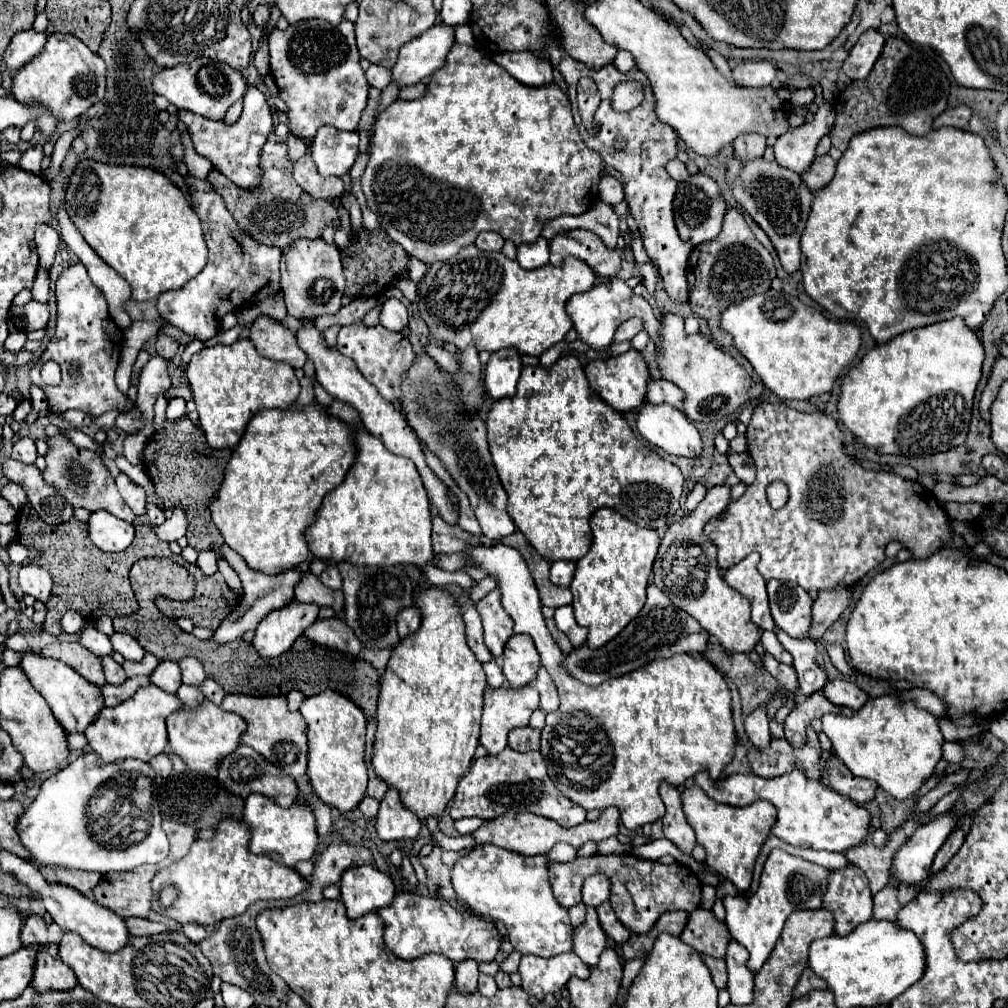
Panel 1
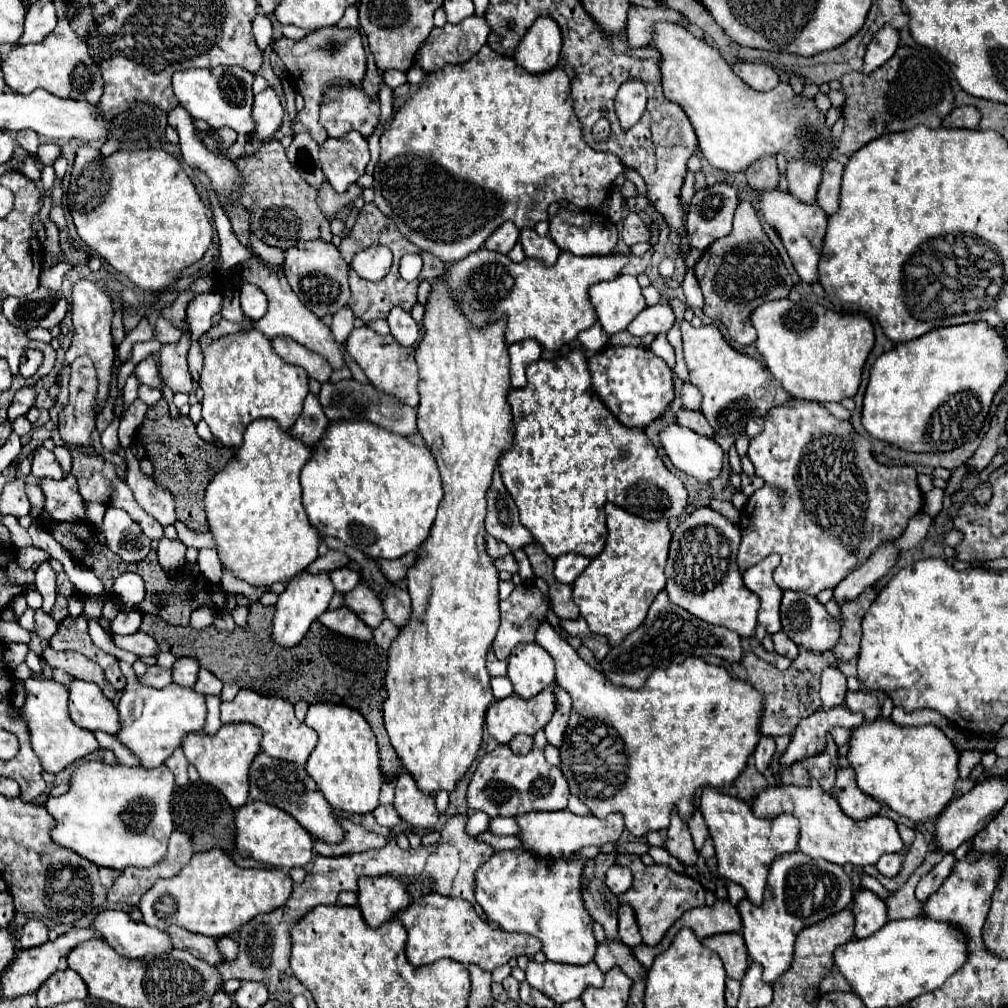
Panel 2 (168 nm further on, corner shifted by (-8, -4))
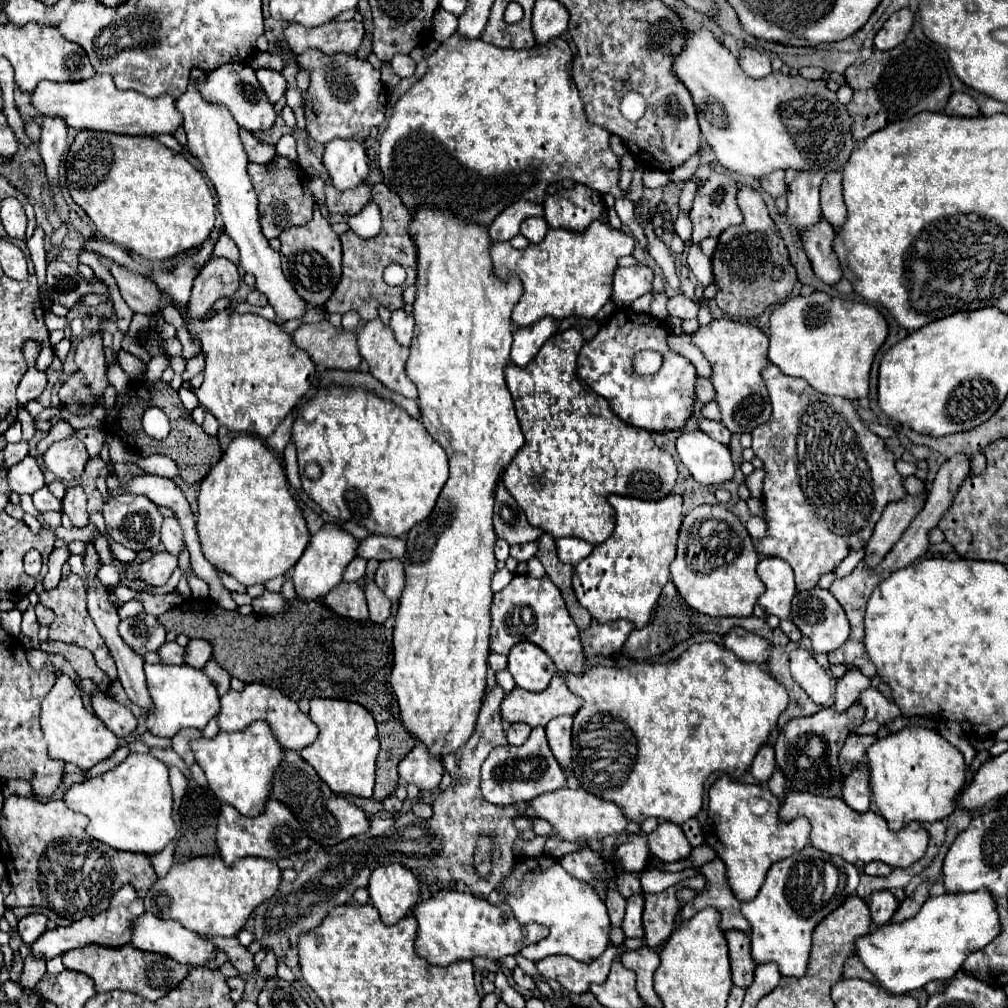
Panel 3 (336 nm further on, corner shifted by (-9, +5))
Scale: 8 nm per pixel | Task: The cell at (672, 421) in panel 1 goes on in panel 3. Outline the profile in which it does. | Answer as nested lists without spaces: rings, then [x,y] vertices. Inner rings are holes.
[[[682,431],[676,439],[676,451],[680,461],[692,473],[698,483],[718,485],[730,481],[734,465],[730,451],[720,441],[708,437],[704,431]]]

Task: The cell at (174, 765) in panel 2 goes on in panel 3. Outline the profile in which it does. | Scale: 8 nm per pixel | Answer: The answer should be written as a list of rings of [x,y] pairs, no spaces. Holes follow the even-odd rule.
[[[182,729],[172,737],[172,749],[184,759],[184,763],[190,767],[194,763],[194,753],[190,751],[190,739],[200,737],[198,729]]]

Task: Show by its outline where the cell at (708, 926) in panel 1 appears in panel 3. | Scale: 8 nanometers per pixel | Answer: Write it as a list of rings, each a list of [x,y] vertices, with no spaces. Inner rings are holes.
[[[724,931],[730,951],[730,965],[732,965],[732,981],[734,985],[748,987],[754,977],[754,959],[750,955],[750,941],[748,935],[742,931]]]

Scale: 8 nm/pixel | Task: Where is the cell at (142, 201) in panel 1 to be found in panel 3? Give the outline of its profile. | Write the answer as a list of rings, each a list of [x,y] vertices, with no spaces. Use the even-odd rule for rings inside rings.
[[[80,131],[68,151],[66,165],[70,197],[86,211],[96,225],[96,231],[106,241],[134,251],[146,261],[164,261],[196,249],[214,229],[216,205],[202,173],[196,171],[182,153],[174,153],[152,137],[120,137],[112,133]]]

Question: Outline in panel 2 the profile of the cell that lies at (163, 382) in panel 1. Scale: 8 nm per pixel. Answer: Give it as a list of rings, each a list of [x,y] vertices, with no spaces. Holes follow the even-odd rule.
[[[185,320],[185,330],[181,332],[179,342],[161,346],[159,358],[159,374],[166,386],[174,393],[190,394],[193,387],[193,379],[187,370],[187,350],[189,350],[189,326]],[[181,384],[181,386],[179,386]]]

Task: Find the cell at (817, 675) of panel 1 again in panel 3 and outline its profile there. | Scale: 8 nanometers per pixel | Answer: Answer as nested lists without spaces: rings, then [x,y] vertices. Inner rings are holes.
[[[850,669],[846,677],[838,679],[836,683],[836,711],[844,711],[858,701],[858,695],[870,687],[870,679],[862,675],[858,669]]]

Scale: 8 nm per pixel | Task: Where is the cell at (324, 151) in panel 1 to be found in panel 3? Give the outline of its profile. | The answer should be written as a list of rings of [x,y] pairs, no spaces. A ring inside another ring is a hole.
[[[332,139],[324,149],[324,165],[340,191],[360,185],[368,175],[366,145],[356,139]]]

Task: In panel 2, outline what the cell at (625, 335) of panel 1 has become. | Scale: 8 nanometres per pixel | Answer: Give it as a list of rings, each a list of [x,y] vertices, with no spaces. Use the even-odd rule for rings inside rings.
[[[661,302],[653,308],[645,308],[627,328],[633,336],[645,336],[645,334],[659,334],[667,332],[675,324],[675,314],[671,304]]]

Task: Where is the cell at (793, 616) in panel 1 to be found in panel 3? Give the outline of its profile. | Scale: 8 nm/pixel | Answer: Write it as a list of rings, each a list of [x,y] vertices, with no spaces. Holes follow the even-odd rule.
[[[820,587],[796,591],[796,595],[792,599],[790,621],[800,629],[802,635],[806,635],[812,641],[814,653],[830,653],[830,651],[838,649],[848,639],[848,633],[850,633],[850,625],[848,625],[844,609],[840,607],[840,603],[834,599],[834,595],[830,591],[820,589]]]

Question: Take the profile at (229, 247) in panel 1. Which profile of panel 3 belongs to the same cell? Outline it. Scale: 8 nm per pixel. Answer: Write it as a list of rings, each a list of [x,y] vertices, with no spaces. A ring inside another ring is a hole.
[[[200,351],[197,356],[186,360],[186,369],[182,374],[182,379],[184,381],[190,381],[194,376],[204,372],[204,370],[205,359],[202,351]]]

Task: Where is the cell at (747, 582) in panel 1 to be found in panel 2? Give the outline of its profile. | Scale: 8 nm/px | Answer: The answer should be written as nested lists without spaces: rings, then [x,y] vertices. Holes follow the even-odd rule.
[[[771,554],[757,566],[743,572],[745,586],[761,598],[761,608],[759,608],[757,620],[761,626],[765,626],[765,630],[769,634],[775,634],[781,630],[779,606],[781,606],[783,590],[773,580],[773,570],[775,570],[775,566],[779,566],[779,562],[781,562],[779,554]]]

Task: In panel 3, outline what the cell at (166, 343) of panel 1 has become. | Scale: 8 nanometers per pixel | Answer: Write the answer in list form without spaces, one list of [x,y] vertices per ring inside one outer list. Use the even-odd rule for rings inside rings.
[[[118,263],[110,265],[110,273],[118,283],[120,295],[134,313],[144,313],[144,315],[160,313],[162,293],[158,291],[156,283],[148,281],[142,275],[134,275],[126,267],[120,267]]]

